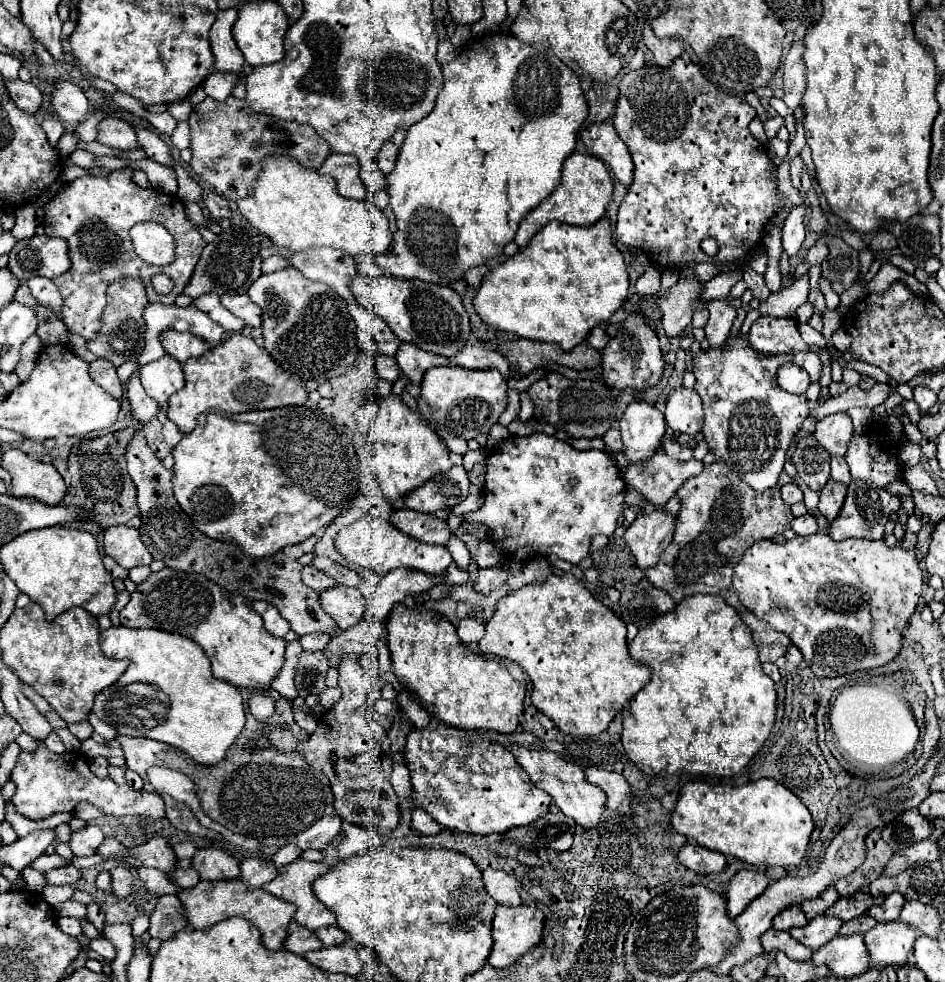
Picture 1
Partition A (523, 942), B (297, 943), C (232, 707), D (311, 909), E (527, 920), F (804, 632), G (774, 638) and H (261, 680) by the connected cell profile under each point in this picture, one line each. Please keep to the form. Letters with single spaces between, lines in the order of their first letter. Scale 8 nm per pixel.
A E
B
C
D
F
G
H

